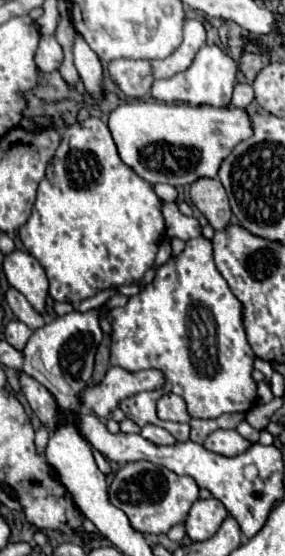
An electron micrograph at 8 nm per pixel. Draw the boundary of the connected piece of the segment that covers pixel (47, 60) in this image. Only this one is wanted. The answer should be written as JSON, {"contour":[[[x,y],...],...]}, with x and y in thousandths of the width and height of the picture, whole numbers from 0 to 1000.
{"contour":[[[140,67],[140,81],[126,92],[126,117],[140,128],[175,131],[196,128],[218,113],[218,85],[196,67]]]}

